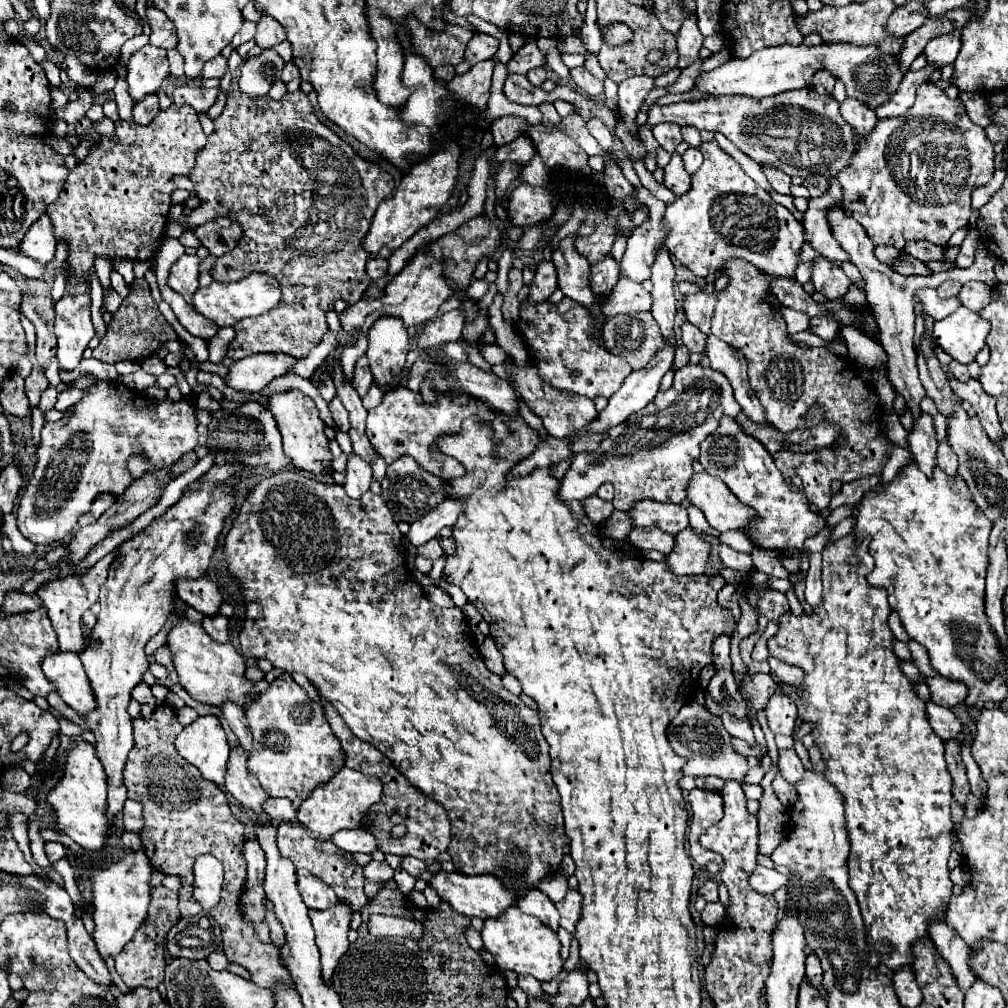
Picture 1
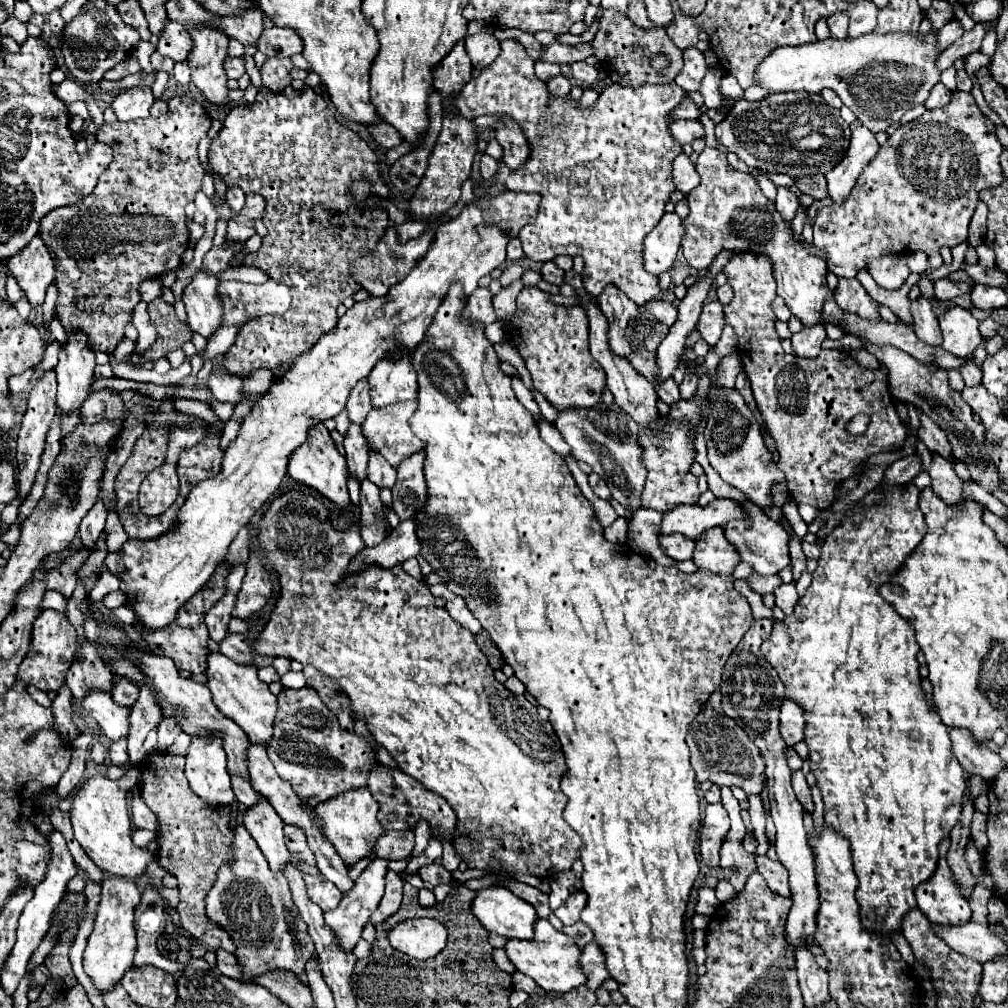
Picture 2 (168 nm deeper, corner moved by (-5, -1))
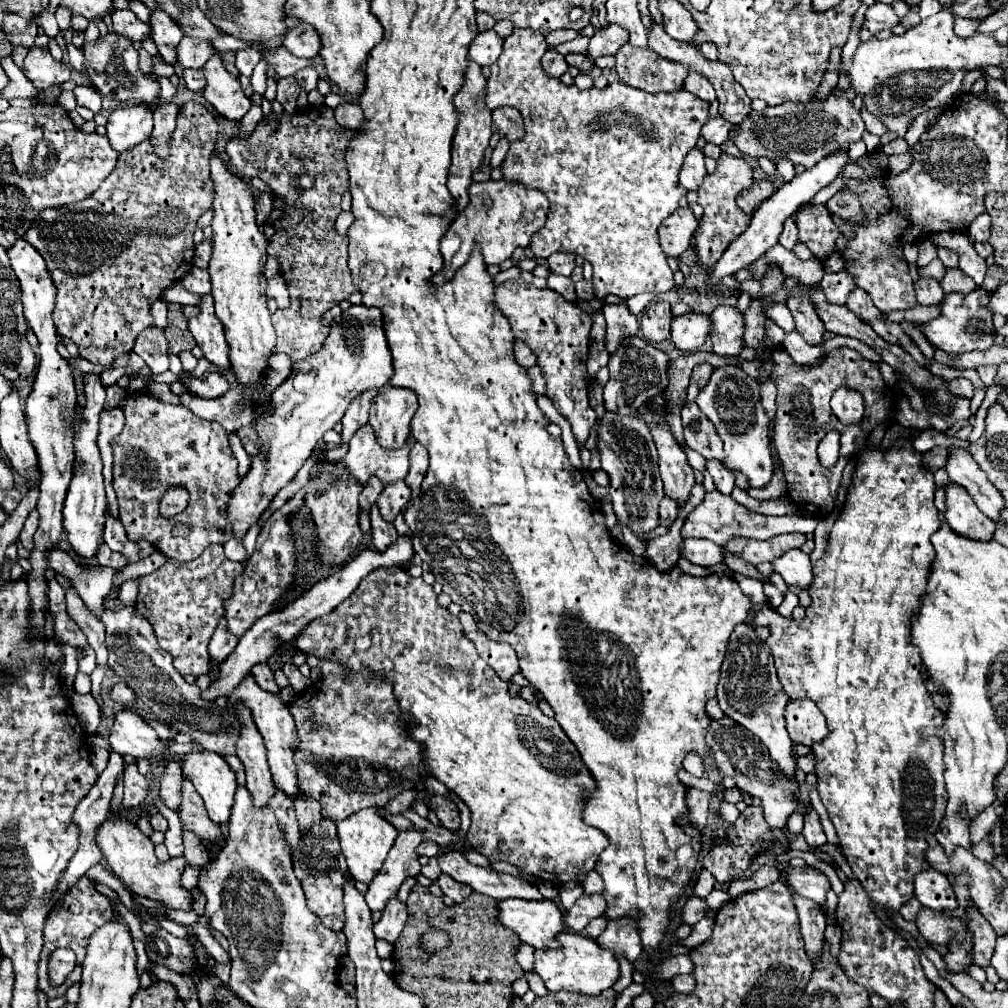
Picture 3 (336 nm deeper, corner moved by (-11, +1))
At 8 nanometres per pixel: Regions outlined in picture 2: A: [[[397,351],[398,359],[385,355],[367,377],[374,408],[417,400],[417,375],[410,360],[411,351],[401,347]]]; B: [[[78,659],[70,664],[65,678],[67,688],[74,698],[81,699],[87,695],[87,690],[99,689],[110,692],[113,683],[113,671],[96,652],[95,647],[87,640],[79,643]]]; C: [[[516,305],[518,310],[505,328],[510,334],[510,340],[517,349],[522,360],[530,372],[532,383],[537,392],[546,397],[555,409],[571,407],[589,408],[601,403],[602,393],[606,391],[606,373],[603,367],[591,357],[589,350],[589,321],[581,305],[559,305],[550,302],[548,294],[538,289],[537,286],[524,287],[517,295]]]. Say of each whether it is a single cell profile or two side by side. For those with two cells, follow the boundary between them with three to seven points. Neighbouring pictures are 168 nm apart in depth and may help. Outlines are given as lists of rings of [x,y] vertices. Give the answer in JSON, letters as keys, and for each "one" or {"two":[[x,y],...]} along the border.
{"A":"one","B":"one","C":"one"}

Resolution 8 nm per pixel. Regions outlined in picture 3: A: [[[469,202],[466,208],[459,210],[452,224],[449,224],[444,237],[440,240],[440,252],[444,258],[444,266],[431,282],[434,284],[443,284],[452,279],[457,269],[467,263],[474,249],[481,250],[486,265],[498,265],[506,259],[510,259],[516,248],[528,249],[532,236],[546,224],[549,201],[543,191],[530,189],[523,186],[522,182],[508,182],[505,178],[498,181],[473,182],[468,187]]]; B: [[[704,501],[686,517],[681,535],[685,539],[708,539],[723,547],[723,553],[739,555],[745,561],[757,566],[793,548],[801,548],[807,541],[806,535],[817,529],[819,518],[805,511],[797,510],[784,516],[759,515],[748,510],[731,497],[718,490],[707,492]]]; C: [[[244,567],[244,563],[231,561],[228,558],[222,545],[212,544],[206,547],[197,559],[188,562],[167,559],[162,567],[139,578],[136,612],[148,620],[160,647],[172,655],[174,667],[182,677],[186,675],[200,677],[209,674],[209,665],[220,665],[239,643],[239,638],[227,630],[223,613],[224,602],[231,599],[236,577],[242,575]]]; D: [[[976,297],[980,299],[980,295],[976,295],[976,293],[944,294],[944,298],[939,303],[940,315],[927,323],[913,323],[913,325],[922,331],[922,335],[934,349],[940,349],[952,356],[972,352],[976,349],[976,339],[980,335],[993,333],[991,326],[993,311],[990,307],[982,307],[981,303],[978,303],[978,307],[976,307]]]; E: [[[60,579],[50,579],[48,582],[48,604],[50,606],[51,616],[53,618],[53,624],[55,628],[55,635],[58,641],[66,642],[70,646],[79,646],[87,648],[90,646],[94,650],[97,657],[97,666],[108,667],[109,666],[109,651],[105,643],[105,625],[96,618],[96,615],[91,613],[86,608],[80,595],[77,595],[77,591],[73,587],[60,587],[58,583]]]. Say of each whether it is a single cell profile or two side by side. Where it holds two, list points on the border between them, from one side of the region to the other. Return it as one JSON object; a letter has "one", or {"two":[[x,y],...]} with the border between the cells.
{"A":"one","B":{"two":[[805,535],[802,532],[786,532],[767,539],[735,536],[722,546]]},"C":{"two":[[222,618],[218,620],[207,645],[209,664]]},"D":"one","E":{"two":[[65,587],[64,602],[67,614],[83,632],[88,645]]}}

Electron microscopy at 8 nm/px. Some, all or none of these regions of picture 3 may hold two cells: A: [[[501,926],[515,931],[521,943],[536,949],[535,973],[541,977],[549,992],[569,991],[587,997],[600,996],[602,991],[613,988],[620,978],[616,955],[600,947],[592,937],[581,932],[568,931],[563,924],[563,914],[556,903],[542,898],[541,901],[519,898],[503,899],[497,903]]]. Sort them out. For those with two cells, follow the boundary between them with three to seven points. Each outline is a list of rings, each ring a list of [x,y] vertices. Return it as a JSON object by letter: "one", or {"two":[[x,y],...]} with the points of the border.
{"A":{"two":[[567,930],[561,932],[556,937],[560,944],[559,947],[536,950]]}}

